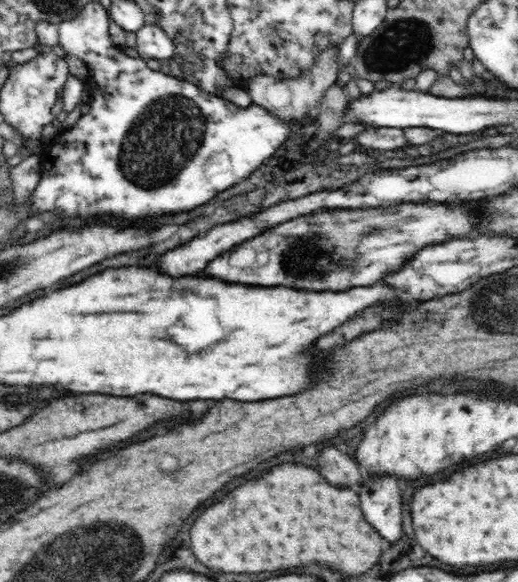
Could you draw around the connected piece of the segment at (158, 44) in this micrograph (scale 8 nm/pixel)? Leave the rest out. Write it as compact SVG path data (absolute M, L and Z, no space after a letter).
M149 20L136 31L136 50L141 59L169 59L175 55L175 46L165 32Z

